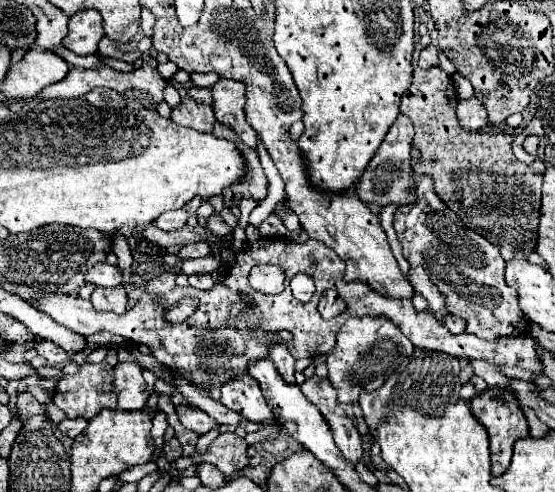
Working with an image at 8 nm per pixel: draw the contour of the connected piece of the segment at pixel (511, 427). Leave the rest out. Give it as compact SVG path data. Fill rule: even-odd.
M488 388L482 394L476 394L470 402L472 414L484 424L490 438L492 476L500 476L508 468L512 444L516 442L516 438L528 436L528 424L524 414L514 412L510 408L510 402L504 400L498 392L504 390Z

